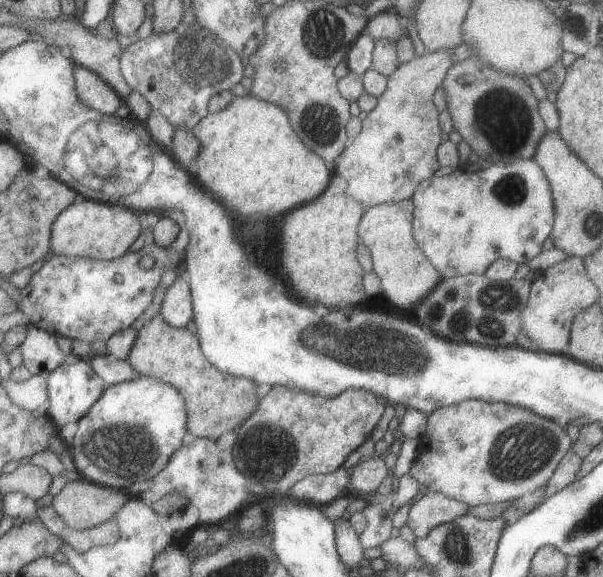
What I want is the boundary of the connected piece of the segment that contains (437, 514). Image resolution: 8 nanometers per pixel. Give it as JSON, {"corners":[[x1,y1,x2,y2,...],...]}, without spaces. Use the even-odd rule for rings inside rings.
{"corners":[[428,492,419,500,412,502,406,523,416,538,422,539,433,530,433,527,465,516,469,507,465,502,449,498,443,493]]}

